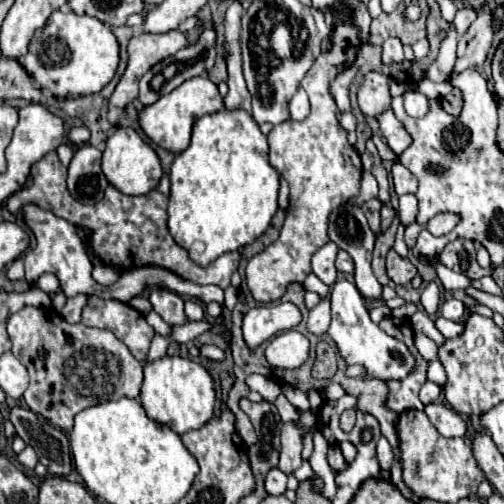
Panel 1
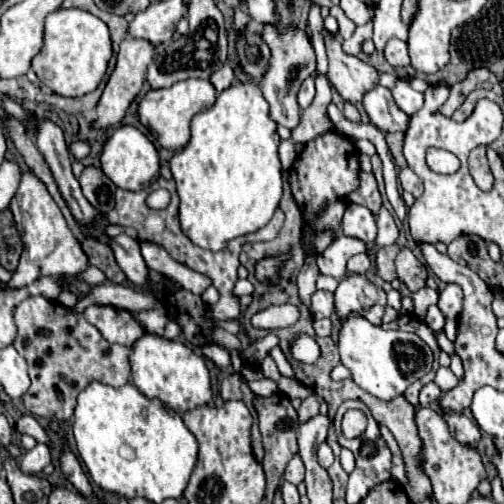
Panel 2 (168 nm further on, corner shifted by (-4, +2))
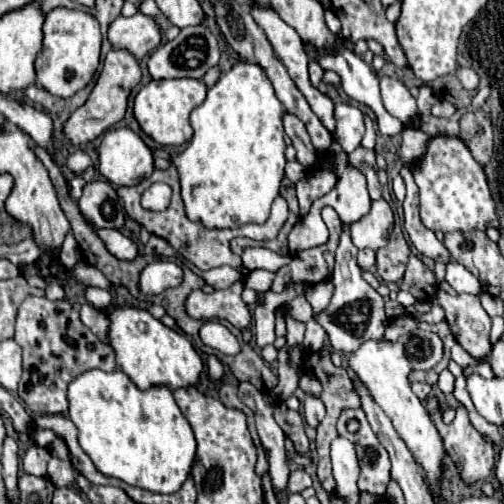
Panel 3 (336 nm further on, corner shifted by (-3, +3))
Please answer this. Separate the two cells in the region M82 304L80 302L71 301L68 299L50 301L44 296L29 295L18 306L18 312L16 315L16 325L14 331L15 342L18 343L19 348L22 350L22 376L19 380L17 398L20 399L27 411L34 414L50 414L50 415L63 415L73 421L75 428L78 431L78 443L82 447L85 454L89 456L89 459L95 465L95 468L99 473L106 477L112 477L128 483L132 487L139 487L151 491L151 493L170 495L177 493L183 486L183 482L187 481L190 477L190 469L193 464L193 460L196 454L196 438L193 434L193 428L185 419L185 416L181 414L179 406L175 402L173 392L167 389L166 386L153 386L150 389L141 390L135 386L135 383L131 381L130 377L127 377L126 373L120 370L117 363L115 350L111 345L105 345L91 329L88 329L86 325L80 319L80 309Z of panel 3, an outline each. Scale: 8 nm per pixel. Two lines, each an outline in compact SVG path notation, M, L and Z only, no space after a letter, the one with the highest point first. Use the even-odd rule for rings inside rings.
M29 295L18 306L14 331L15 342L22 350L22 376L17 398L34 414L68 416L68 385L91 369L120 370L115 350L105 345L80 319L80 302L68 299L50 301L44 296Z
M91 369L68 385L68 418L78 431L78 443L99 473L139 487L151 493L170 495L177 493L190 477L196 454L193 428L181 414L173 392L166 386L153 386L141 390L122 370L112 372Z

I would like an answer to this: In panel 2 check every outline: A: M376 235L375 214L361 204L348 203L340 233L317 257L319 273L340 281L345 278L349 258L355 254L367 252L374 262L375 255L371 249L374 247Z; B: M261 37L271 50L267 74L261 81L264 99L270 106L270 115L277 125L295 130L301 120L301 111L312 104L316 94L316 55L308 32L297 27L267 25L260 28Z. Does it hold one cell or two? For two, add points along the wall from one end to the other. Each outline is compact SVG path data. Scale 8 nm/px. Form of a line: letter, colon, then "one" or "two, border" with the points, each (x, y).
A: two, border (340, 232), (358, 237), (366, 245), (366, 251)
B: two, border (314, 75), (309, 75), (299, 85), (296, 101), (301, 110)

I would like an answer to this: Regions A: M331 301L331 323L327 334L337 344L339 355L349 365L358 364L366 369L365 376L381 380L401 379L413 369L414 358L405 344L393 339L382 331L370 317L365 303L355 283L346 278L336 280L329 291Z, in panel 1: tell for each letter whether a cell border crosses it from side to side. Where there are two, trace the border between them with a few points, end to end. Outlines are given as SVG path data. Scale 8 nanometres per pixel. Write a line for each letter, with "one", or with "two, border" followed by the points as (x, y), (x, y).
A: one

